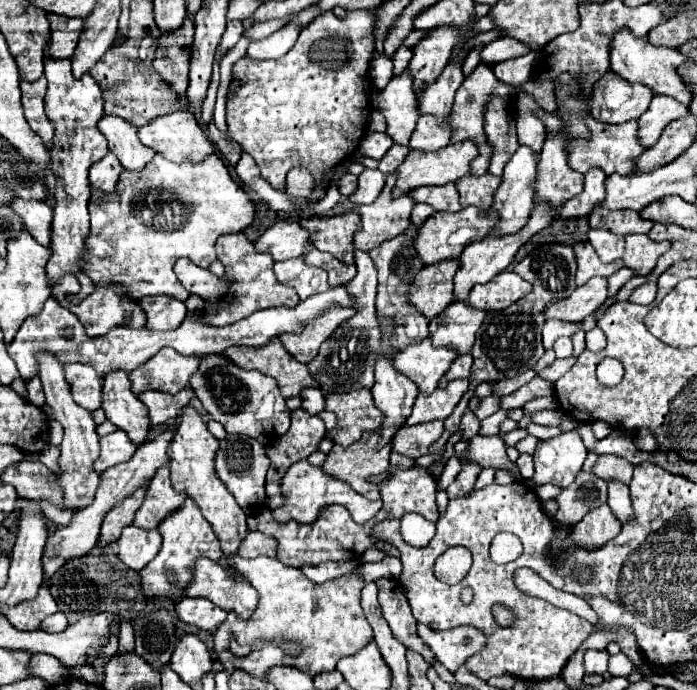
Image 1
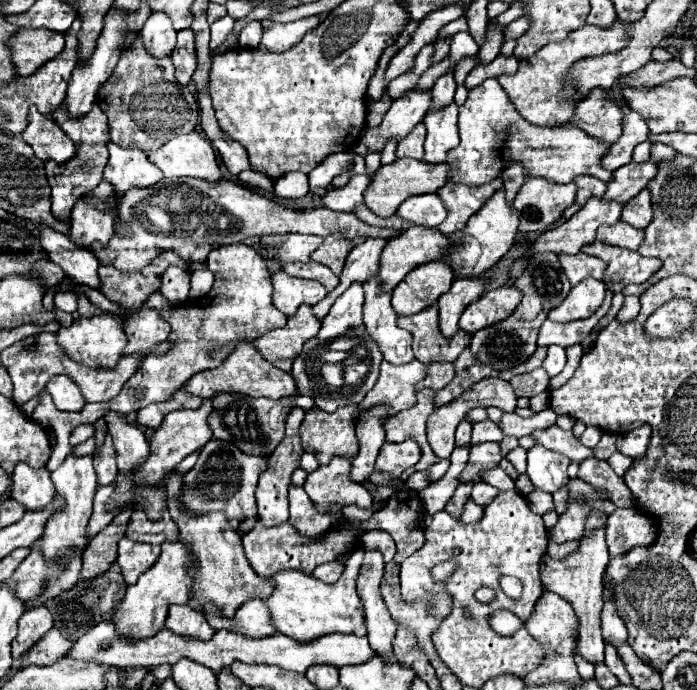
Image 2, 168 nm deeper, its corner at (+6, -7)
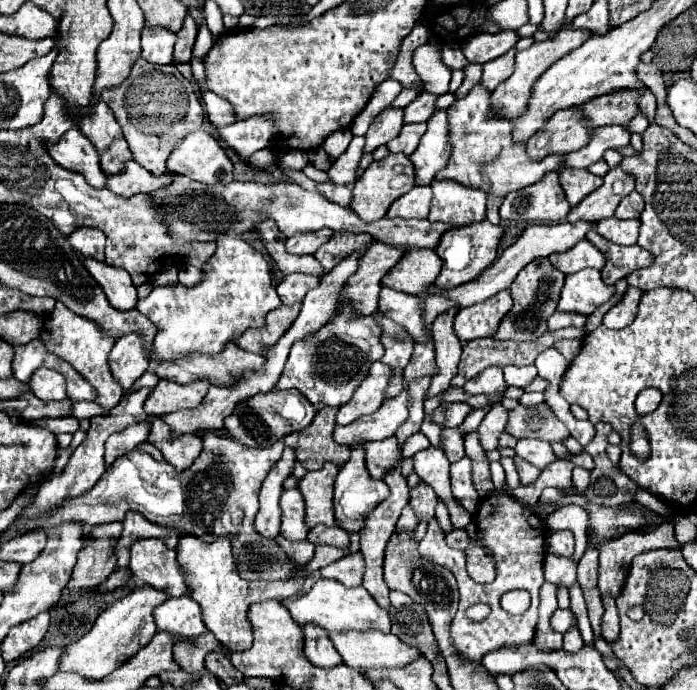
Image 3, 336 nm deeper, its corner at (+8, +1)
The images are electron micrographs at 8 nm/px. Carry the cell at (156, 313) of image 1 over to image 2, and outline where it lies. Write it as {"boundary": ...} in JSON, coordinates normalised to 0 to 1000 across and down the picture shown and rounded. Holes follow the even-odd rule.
{"boundary":[[[201,446],[181,458],[178,481],[184,484],[184,501],[178,513],[207,510],[209,504],[235,496],[244,484],[244,470],[221,446]]]}

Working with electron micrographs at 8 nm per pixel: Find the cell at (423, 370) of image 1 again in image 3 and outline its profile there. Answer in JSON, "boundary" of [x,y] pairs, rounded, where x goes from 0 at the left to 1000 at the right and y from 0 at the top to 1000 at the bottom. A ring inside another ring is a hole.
{"boundary":[[[537,525],[531,530],[525,551],[519,551],[519,557],[514,559],[514,568],[508,568],[508,580],[502,580],[502,586],[494,586],[485,594],[482,614],[496,617],[514,609],[516,603],[539,597],[551,583],[551,568],[560,554],[560,545],[562,545],[562,536],[554,528]]]}

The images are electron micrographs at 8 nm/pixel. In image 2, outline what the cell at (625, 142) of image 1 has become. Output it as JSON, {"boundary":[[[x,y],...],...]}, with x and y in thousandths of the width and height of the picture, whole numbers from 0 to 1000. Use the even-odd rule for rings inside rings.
{"boundary":[[[709,113],[674,128],[671,142],[657,162],[657,191],[660,209],[643,217],[643,238],[648,241],[643,255],[646,264],[663,264],[671,270],[697,267],[712,258],[732,232],[749,235],[755,255],[780,255],[801,267],[821,264],[832,252],[846,252],[867,264],[875,264],[881,255],[881,249],[864,241],[864,229],[875,214],[872,206],[838,194],[824,180],[801,186],[760,180],[746,162],[740,162],[740,154]]]}

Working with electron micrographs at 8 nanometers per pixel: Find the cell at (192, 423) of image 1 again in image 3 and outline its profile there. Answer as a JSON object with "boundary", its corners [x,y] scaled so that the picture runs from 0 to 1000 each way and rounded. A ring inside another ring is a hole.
{"boundary":[[[258,777],[258,788],[255,788],[253,800],[255,800],[258,820],[264,823],[267,843],[275,849],[273,867],[281,870],[290,881],[290,901],[307,919],[307,925],[319,933],[321,942],[327,942],[327,945],[344,942],[347,945],[347,942],[359,939],[359,933],[364,928],[359,899],[356,899],[359,875],[390,870],[390,867],[393,870],[416,867],[419,861],[425,861],[433,852],[436,841],[451,826],[459,826],[459,823],[488,812],[499,797],[488,797],[479,791],[453,791],[451,812],[445,812],[433,829],[422,832],[422,838],[416,838],[410,843],[407,841],[402,841],[402,843],[353,843],[353,841],[347,841],[344,832],[339,829],[333,794],[330,794],[330,786],[324,780],[316,780],[304,788],[296,788],[281,777]]]}

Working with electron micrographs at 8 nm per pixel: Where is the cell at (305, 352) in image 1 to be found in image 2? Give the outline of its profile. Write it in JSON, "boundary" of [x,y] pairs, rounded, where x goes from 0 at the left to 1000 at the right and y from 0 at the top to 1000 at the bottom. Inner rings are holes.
{"boundary":[[[433,441],[428,452],[413,461],[413,470],[407,475],[382,481],[364,493],[364,501],[387,528],[407,539],[416,539],[419,522],[433,510],[433,501],[453,487],[459,470],[462,464],[451,458],[448,443]]]}

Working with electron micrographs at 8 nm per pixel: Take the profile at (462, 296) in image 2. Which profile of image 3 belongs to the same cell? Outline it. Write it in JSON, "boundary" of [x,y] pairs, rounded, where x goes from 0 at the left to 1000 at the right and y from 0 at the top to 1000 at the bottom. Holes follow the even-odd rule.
{"boundary":[[[654,446],[643,449],[640,455],[631,455],[623,470],[620,470],[620,493],[623,493],[623,504],[626,504],[626,528],[628,528],[628,539],[620,545],[617,562],[611,568],[611,580],[617,574],[628,574],[634,571],[643,559],[646,551],[654,545],[657,536],[657,525],[660,525],[660,513],[663,513],[663,499],[654,490],[651,478],[648,478],[648,464],[654,458]]]}

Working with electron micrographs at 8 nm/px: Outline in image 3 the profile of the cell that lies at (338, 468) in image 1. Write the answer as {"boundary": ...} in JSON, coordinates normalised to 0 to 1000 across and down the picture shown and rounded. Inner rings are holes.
{"boundary":[[[468,670],[462,681],[442,684],[433,699],[428,701],[428,710],[436,719],[439,728],[439,762],[451,765],[453,759],[479,762],[479,736],[476,736],[476,713],[479,713],[479,696],[485,687],[485,675],[476,670]]]}

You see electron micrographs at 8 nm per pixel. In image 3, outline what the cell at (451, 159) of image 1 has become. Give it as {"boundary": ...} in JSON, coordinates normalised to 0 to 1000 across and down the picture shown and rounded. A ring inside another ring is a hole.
{"boundary":[[[560,223],[545,235],[534,235],[528,241],[528,246],[519,252],[519,258],[514,258],[508,264],[505,272],[505,293],[502,293],[502,304],[511,307],[511,313],[516,313],[525,322],[537,322],[548,313],[554,313],[560,296],[580,284],[588,272],[594,270],[594,241],[585,232],[585,226],[580,223]]]}

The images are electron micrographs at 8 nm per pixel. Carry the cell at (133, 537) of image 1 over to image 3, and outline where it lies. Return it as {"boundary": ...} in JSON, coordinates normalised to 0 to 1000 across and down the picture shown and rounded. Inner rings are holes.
{"boundary":[[[227,780],[195,783],[187,794],[187,826],[218,852],[241,855],[244,864],[270,864],[261,823],[253,812],[253,800],[241,797]]]}

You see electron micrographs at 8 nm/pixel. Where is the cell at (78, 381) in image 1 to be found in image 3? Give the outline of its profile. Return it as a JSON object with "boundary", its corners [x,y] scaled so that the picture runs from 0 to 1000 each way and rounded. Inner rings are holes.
{"boundary":[[[57,533],[49,539],[49,545],[40,554],[46,571],[57,577],[60,583],[75,583],[75,580],[92,580],[95,577],[95,551],[86,545],[86,539]]]}

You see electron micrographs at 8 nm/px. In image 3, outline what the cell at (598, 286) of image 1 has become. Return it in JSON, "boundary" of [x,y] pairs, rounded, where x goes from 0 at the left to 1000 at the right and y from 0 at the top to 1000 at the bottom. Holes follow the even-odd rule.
{"boundary":[[[838,388],[826,397],[812,400],[801,449],[846,458],[858,443],[872,438],[878,429],[881,429],[881,414],[864,409],[861,391]]]}

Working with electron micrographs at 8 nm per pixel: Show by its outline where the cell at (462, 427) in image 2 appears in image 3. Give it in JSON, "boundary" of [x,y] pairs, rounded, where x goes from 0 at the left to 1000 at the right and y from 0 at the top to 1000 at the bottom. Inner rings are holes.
{"boundary":[[[657,620],[634,623],[634,652],[646,670],[657,670],[666,661],[666,638]]]}

